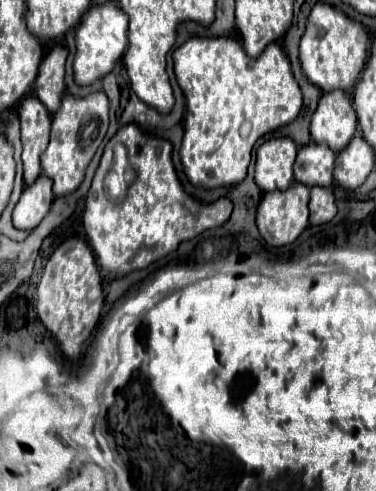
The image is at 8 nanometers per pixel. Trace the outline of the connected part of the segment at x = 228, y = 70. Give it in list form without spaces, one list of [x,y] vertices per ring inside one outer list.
[[[190,36],[186,44],[174,52],[174,74],[186,98],[180,160],[188,180],[204,188],[234,186],[242,182],[250,164],[250,152],[258,138],[274,128],[290,124],[302,108],[302,92],[294,80],[290,60],[276,42],[266,46],[258,58],[250,58],[234,36]]]

